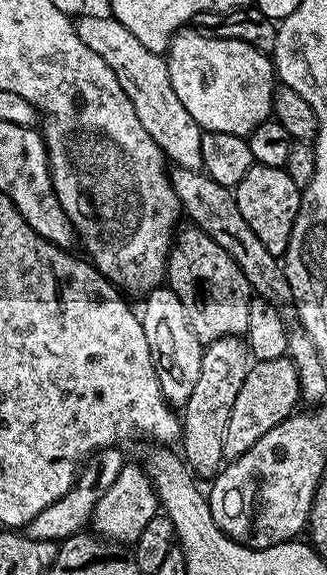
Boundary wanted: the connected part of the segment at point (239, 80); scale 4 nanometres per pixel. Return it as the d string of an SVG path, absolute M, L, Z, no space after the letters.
M183 29L170 40L166 64L176 97L180 97L184 109L192 113L203 131L249 137L256 125L271 118L276 72L267 52L252 49L244 41L208 37L193 29Z

